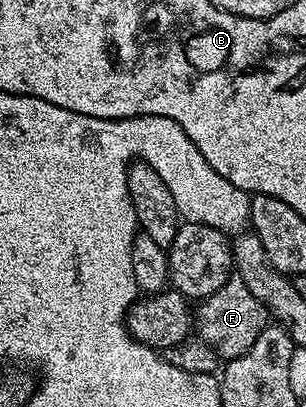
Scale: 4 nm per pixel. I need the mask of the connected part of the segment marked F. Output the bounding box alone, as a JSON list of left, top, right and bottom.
[195,275,270,359]

